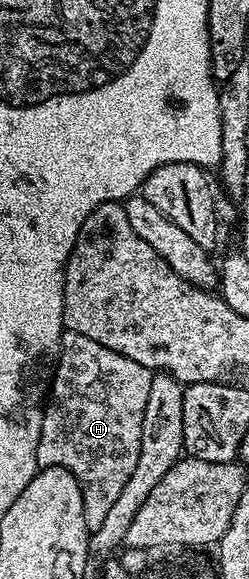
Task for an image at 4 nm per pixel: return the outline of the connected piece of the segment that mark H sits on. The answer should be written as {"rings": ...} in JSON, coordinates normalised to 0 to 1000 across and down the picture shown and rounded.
{"rings":[[[273,570],[245,575],[245,599],[221,620],[229,637],[213,642],[213,672],[197,677],[197,693],[173,698],[149,805],[153,810],[265,808],[301,819],[333,853],[341,900],[369,915],[414,908],[430,881],[446,881],[486,843],[510,839],[510,826],[526,826],[542,798],[558,798],[566,724],[574,708],[590,708],[590,679],[606,674],[618,644],[558,632],[558,625],[526,625],[526,618],[494,618],[494,611],[462,611],[462,604],[430,604],[430,598],[398,598],[398,591]]]}

